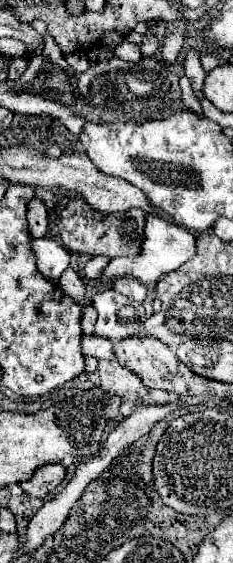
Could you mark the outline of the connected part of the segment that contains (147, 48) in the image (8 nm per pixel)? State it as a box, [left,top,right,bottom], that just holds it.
[140,36,160,58]

